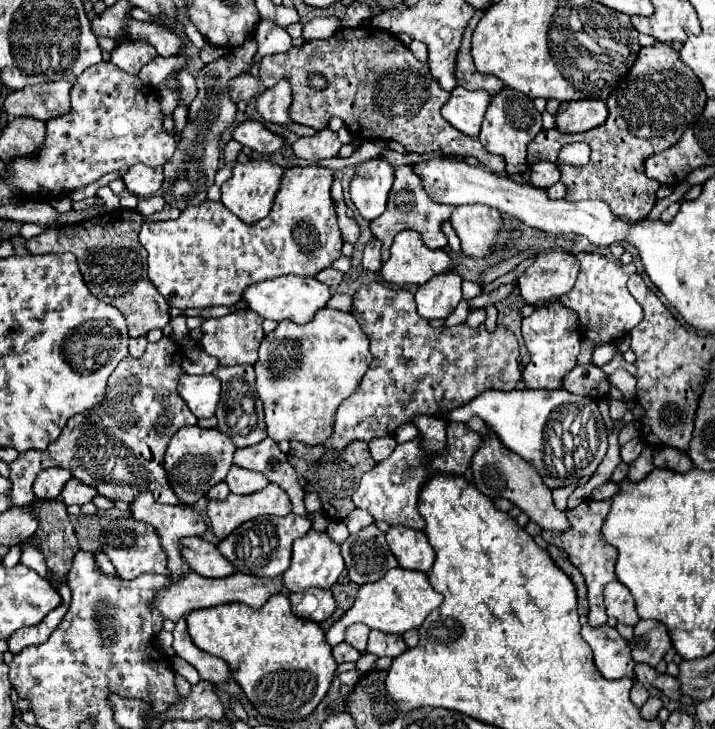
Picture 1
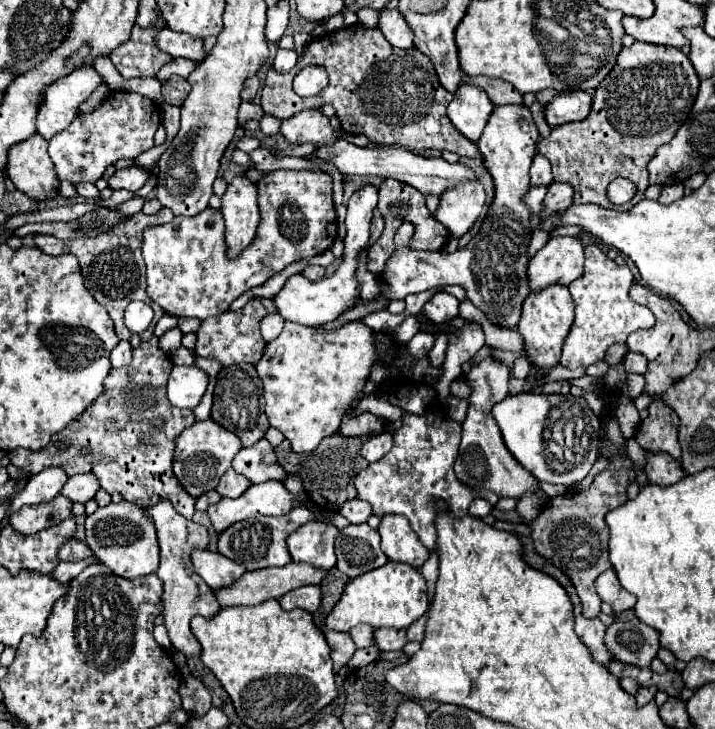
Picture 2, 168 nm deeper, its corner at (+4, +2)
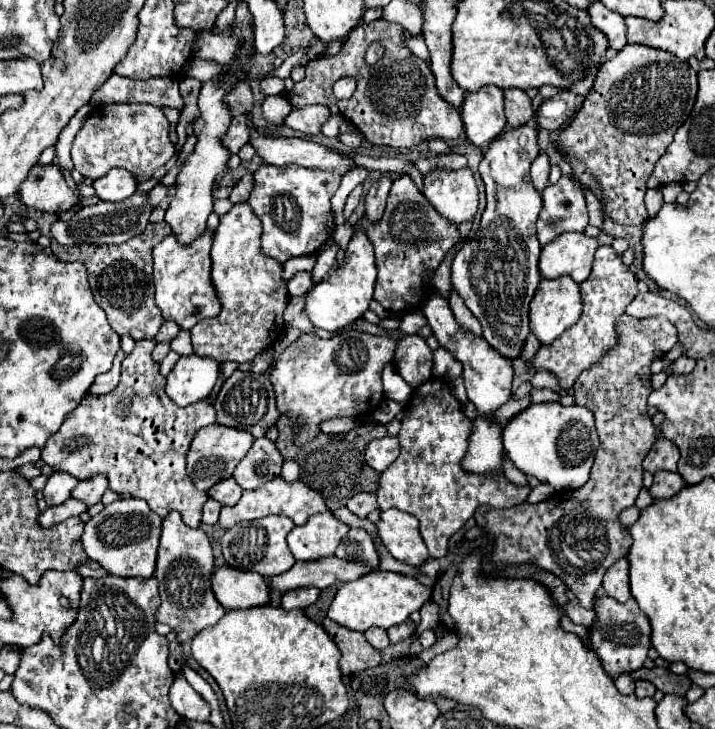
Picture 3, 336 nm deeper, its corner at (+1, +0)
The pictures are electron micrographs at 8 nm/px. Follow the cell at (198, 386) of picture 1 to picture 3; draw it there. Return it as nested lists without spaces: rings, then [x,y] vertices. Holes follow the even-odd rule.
[[[200,355],[180,357],[180,361],[168,373],[166,381],[168,397],[178,407],[204,401],[218,379],[218,367],[220,367],[218,361],[210,357]]]

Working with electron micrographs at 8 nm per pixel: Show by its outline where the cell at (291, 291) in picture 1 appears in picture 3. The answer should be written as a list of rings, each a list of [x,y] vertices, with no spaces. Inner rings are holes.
[[[358,227],[348,243],[342,265],[334,273],[330,273],[324,281],[320,281],[316,287],[306,291],[304,315],[308,315],[308,319],[314,323],[314,327],[334,333],[334,331],[342,329],[346,323],[364,315],[364,311],[368,309],[368,305],[372,301],[374,281],[376,281],[374,247],[372,247],[372,241],[368,239],[368,235]]]

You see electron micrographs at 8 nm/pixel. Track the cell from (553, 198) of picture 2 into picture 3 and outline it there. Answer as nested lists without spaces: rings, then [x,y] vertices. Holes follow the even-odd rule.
[[[562,175],[556,185],[548,185],[542,191],[544,207],[538,217],[538,241],[548,245],[558,235],[568,231],[584,231],[588,225],[588,209],[580,185]]]

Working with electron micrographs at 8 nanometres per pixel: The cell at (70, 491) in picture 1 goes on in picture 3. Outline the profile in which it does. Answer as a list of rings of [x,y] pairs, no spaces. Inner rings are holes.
[[[94,475],[94,477],[88,477],[84,481],[78,481],[78,485],[72,489],[72,497],[84,501],[90,507],[90,505],[94,505],[94,503],[98,503],[102,499],[106,489],[108,489],[106,477]]]

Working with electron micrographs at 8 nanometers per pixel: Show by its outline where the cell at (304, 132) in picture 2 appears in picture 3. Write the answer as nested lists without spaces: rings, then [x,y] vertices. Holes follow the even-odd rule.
[[[308,105],[306,109],[294,109],[284,119],[284,125],[294,129],[294,131],[302,131],[306,135],[320,135],[322,125],[328,121],[328,117],[330,117],[328,107],[324,107],[324,105]]]

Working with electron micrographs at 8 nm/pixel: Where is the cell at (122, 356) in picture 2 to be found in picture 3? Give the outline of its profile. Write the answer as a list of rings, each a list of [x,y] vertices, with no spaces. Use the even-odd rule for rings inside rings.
[[[118,351],[116,357],[114,357],[114,363],[112,363],[112,369],[98,375],[98,381],[94,381],[94,385],[90,387],[90,393],[92,395],[104,395],[104,393],[110,393],[118,381],[120,381],[120,371],[122,371],[122,361],[124,361],[126,353],[124,351]]]

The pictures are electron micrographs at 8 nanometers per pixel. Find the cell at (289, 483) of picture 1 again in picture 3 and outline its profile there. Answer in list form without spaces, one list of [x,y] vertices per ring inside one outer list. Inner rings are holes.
[[[260,437],[252,443],[248,455],[236,465],[234,479],[242,489],[258,489],[266,481],[280,477],[282,471],[282,457],[276,445],[268,437]]]

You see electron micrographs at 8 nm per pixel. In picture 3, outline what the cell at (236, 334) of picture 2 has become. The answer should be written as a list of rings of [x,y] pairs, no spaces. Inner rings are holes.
[[[236,203],[222,215],[212,245],[212,283],[220,295],[222,313],[216,319],[201,320],[190,329],[192,347],[198,355],[212,357],[218,363],[246,363],[268,349],[282,331],[288,291],[280,279],[282,265],[260,251],[260,235],[262,223],[248,203]]]

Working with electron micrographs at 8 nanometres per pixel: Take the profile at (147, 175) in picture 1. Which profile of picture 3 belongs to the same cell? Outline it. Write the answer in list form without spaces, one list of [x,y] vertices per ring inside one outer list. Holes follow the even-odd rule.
[[[110,169],[106,177],[94,181],[96,195],[104,201],[124,201],[136,191],[136,187],[138,181],[126,169]]]

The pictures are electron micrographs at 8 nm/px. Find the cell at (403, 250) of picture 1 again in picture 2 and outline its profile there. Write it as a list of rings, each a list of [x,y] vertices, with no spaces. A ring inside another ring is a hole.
[[[503,105],[503,107],[495,107],[493,115],[489,117],[489,123],[477,143],[479,153],[483,157],[483,165],[489,171],[489,175],[493,177],[493,185],[495,185],[495,197],[493,203],[489,205],[489,211],[481,223],[479,233],[461,249],[457,249],[455,253],[449,253],[445,249],[441,251],[413,251],[409,249],[409,241],[413,235],[413,225],[411,223],[403,223],[395,235],[395,243],[397,243],[397,251],[395,255],[389,259],[385,275],[381,277],[381,293],[387,299],[405,299],[409,293],[421,293],[427,289],[437,289],[443,285],[461,285],[467,293],[467,299],[485,313],[485,317],[499,327],[505,329],[513,329],[519,323],[521,317],[521,305],[529,295],[529,283],[527,283],[527,261],[529,261],[529,241],[531,241],[531,233],[533,233],[533,219],[531,219],[531,211],[527,211],[527,205],[523,203],[523,195],[531,189],[529,183],[529,167],[533,161],[533,155],[537,153],[537,141],[539,141],[539,131],[537,125],[531,117],[529,107],[525,105]]]

